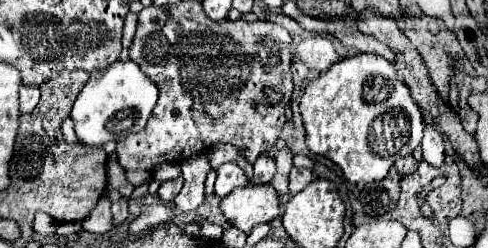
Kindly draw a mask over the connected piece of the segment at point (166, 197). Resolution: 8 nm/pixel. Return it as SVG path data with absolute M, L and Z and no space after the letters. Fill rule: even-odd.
M182 177L162 183L162 185L160 185L160 189L158 189L160 199L162 199L162 201L174 201L174 199L176 199L176 195L180 193L182 185L184 185L184 179L182 179Z

